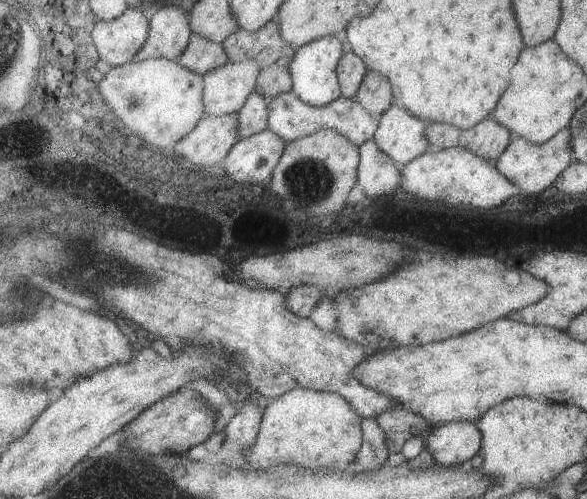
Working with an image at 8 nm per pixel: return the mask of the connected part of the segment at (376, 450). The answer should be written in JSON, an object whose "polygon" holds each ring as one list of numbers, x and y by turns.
{"polygon":[[376,417,364,418,362,421,362,429,364,431,365,442,363,443,358,459,354,463,350,463,348,469,344,471,349,473,364,473,373,469,378,469,387,464,390,457,389,440,386,437,385,428,379,423]]}

